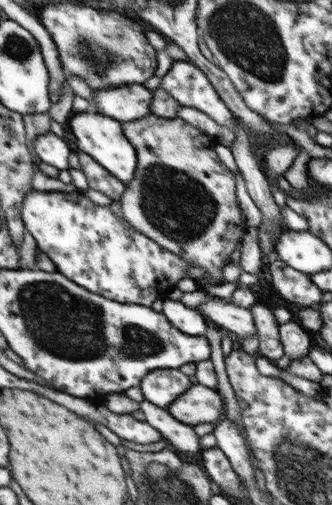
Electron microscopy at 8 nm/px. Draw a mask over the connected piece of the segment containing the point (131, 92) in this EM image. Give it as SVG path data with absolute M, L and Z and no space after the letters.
M121 85L94 90L93 100L97 106L94 112L119 118L119 122L134 121L151 113L150 103L153 91L145 85Z

